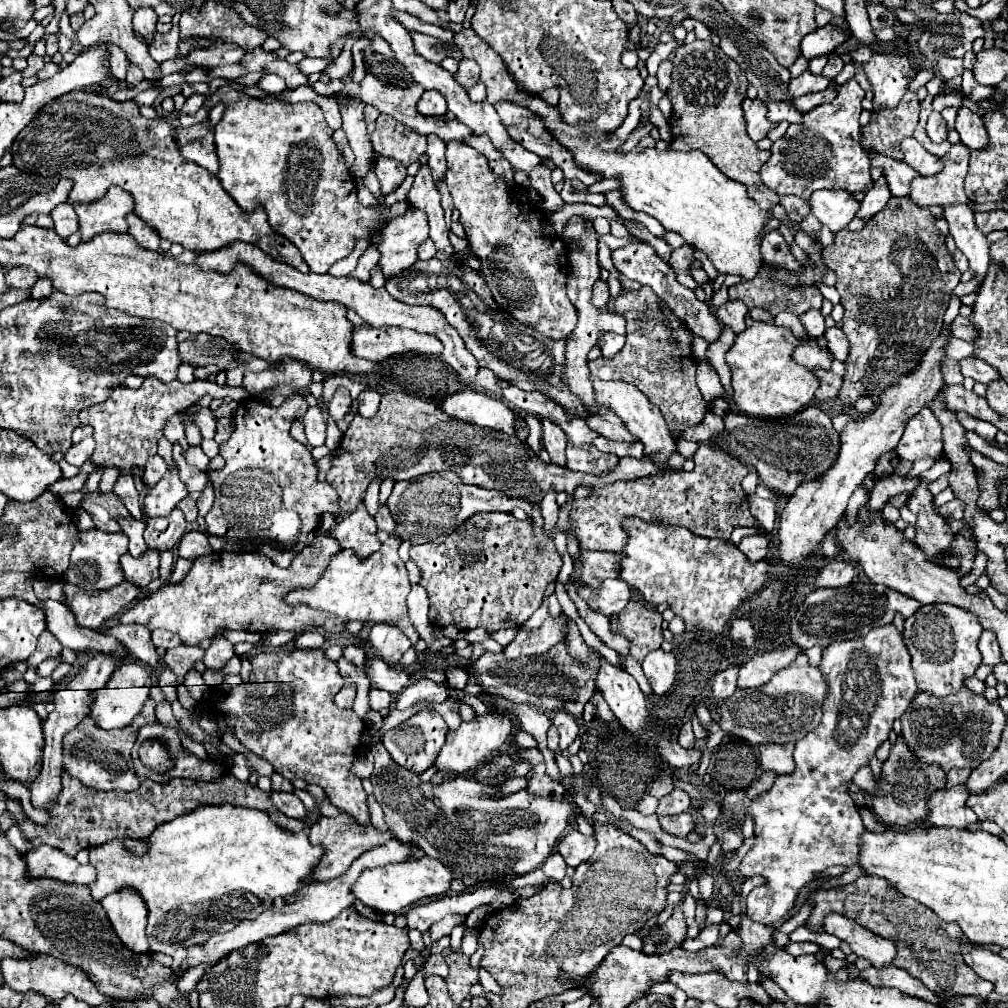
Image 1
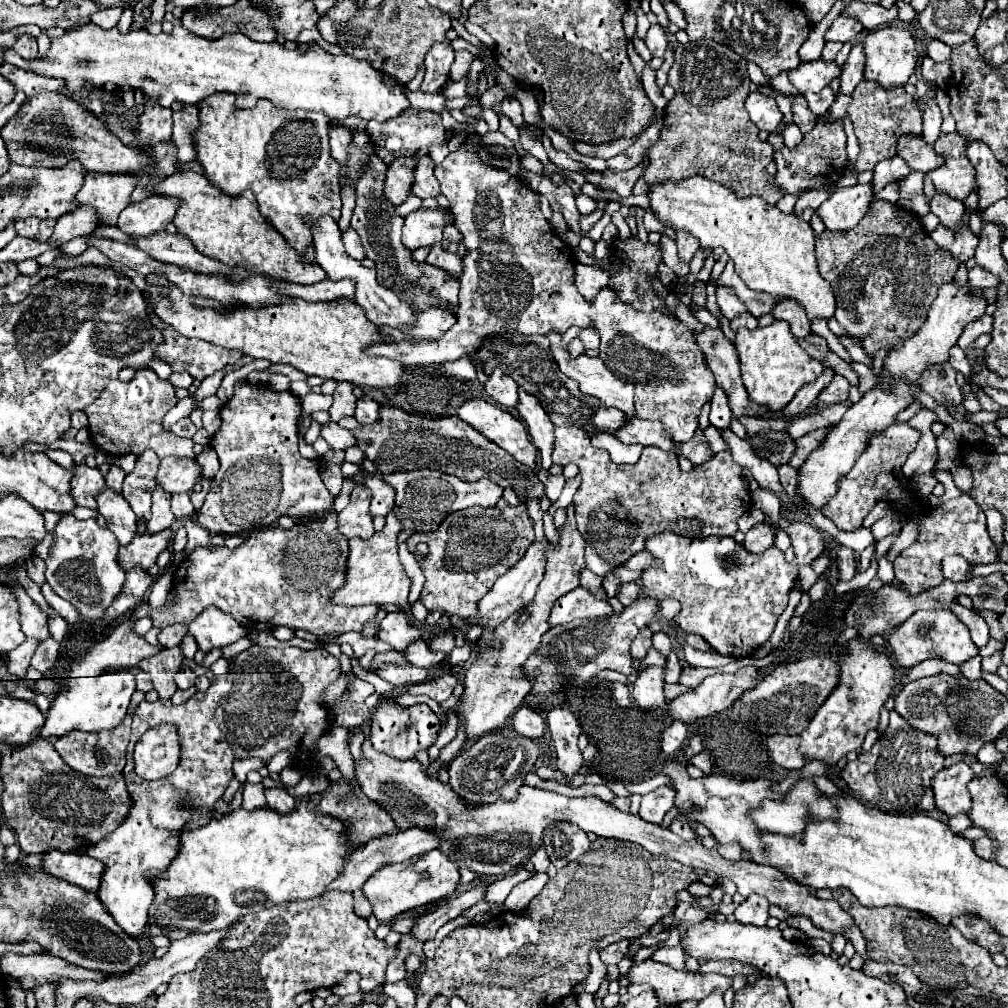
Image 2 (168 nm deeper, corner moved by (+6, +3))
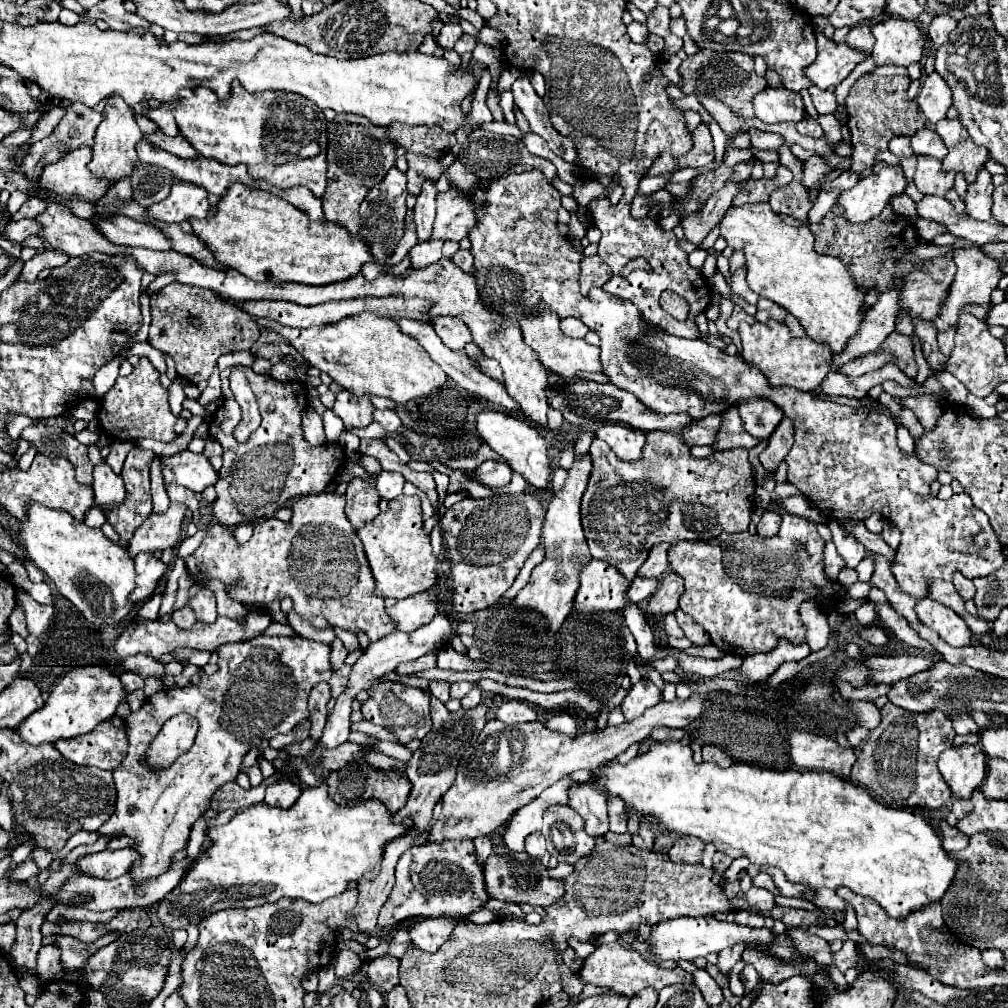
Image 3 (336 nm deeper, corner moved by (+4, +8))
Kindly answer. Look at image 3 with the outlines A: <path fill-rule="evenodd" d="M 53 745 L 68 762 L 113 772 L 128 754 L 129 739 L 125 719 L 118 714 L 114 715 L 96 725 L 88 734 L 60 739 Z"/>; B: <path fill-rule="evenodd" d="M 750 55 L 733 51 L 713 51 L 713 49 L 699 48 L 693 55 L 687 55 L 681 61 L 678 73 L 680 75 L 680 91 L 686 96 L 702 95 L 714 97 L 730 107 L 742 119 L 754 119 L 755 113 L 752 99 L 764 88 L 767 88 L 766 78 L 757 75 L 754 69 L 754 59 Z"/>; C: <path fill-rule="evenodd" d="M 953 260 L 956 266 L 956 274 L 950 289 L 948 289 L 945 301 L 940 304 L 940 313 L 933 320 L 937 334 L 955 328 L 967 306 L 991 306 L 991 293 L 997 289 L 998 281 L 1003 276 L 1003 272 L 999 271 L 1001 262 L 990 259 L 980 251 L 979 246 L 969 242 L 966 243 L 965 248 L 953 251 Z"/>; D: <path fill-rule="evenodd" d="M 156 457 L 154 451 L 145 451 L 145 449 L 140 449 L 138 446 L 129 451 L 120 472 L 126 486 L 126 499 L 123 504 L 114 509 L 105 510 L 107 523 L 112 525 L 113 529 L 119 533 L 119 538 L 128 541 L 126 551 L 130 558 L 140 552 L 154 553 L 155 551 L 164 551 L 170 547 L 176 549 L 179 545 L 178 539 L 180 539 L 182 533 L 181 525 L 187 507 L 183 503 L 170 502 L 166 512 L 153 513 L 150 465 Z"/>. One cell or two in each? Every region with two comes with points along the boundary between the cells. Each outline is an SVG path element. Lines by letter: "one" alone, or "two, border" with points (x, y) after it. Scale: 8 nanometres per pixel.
A: one
B: one
C: one
D: two, border (152, 513), (139, 527), (127, 540)

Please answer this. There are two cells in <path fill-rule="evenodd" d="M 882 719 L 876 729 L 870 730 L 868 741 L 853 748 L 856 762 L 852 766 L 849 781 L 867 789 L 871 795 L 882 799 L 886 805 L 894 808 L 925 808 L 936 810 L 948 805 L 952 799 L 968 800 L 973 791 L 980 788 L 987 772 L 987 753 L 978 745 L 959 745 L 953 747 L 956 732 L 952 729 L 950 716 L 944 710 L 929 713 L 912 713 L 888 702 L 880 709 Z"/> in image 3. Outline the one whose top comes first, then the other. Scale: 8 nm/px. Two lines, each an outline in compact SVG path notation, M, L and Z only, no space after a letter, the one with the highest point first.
M888 702L880 709L882 719L876 729L870 730L868 741L853 748L856 754L856 762L852 766L849 781L859 787L867 789L871 795L882 799L886 805L894 808L925 808L936 810L948 805L952 801L947 783L945 783L940 770L937 767L941 753L952 746L956 732L952 729L950 716L944 710L929 711L929 713L912 713Z
M982 744L950 746L941 753L937 767L952 799L970 799L973 791L984 782L987 762L987 753Z

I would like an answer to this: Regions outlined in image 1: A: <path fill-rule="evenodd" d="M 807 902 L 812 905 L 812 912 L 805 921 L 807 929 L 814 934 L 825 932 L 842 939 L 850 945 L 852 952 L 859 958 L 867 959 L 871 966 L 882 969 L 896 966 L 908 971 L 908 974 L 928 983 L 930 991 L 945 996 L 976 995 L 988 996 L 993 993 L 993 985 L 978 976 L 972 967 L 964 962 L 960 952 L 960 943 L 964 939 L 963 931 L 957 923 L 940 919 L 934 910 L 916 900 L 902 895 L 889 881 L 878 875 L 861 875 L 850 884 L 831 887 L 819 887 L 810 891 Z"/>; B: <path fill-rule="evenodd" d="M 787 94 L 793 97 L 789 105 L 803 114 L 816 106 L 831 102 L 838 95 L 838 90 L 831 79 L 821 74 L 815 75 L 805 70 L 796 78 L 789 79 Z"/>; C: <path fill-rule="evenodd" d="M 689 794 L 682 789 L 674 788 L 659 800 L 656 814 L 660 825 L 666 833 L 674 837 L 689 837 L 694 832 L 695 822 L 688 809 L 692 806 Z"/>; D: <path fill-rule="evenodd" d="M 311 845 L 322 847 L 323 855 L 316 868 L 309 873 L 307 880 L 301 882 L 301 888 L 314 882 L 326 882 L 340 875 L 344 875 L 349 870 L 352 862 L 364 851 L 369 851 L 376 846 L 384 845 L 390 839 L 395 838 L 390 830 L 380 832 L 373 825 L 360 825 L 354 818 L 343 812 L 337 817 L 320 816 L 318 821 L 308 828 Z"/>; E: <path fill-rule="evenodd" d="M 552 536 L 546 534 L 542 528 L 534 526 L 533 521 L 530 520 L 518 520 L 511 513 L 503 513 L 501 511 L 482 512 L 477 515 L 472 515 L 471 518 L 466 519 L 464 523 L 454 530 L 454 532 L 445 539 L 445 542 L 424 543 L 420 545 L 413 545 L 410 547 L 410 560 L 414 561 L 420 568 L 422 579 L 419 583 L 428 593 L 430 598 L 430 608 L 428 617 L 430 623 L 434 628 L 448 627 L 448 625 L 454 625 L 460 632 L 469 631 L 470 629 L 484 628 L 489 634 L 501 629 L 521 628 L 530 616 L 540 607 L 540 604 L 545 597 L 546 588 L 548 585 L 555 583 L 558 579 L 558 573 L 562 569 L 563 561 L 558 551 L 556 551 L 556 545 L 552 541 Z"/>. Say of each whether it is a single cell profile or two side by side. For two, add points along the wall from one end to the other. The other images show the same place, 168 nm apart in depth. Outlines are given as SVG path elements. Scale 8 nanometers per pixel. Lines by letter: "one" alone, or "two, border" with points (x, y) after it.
A: two, border (825, 931), (823, 920), (829, 913), (846, 916), (888, 938), (897, 950), (894, 964)
B: two, border (832, 83), (821, 90), (808, 92), (793, 98)
C: two, border (686, 812), (662, 814), (659, 816)
D: one
E: one

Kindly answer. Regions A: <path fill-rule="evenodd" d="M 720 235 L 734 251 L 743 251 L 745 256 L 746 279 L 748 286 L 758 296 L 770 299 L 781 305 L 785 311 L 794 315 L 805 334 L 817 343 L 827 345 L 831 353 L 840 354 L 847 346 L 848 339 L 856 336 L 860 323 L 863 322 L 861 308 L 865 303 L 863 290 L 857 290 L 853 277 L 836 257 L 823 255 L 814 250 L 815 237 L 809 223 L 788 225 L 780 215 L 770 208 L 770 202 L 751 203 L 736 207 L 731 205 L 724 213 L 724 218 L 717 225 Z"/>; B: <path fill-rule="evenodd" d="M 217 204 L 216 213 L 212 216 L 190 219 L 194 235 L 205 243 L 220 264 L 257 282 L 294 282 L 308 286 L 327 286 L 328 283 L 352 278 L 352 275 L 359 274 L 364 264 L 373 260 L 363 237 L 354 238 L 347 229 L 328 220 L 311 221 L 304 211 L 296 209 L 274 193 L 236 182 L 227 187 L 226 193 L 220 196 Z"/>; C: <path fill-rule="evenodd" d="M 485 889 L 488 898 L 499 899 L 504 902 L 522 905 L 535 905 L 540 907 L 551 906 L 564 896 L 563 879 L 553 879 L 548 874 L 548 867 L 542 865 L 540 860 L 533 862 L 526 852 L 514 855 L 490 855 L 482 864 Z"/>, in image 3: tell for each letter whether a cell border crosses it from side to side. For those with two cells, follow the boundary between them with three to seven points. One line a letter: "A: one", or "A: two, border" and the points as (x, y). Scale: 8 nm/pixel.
A: one
B: one
C: one

